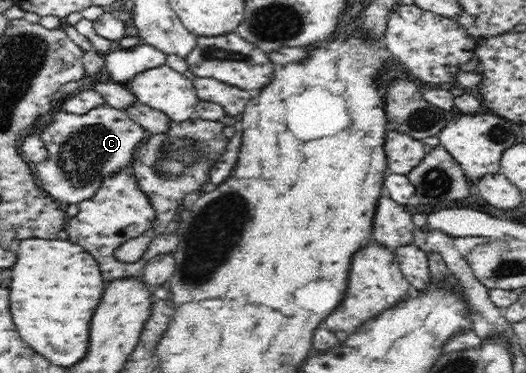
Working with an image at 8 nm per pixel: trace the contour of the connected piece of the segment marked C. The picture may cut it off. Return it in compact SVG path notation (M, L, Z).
M109 105L96 107L85 115L69 113L58 107L52 113L53 122L39 133L47 150L47 159L35 163L34 176L37 185L62 206L79 204L97 195L103 181L129 166L136 147L151 134L125 112Z

